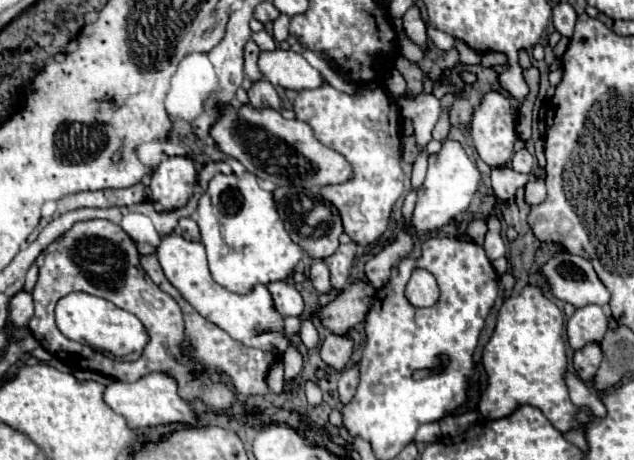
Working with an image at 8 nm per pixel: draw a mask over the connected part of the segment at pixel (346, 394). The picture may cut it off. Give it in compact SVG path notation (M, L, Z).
M347 367L339 379L339 399L341 403L349 403L357 391L359 385L359 371Z

